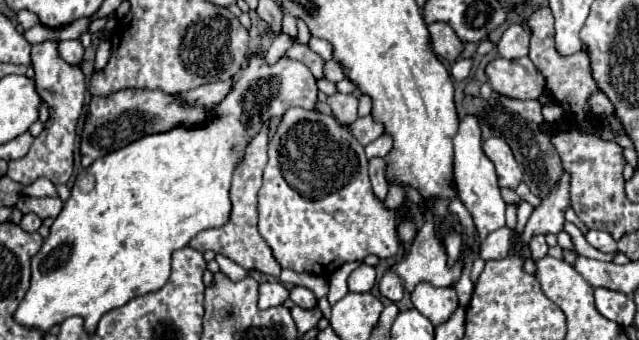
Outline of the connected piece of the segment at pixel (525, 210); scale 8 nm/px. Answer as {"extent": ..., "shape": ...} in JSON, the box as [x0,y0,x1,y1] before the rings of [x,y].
{"extent":[516,200,534,234],"shape":[[[526,200],[520,202],[520,206],[518,206],[518,226],[516,226],[518,228],[518,234],[522,232],[522,228],[524,228],[528,216],[532,214],[532,210],[534,210],[534,206],[530,202],[526,202]]]}

